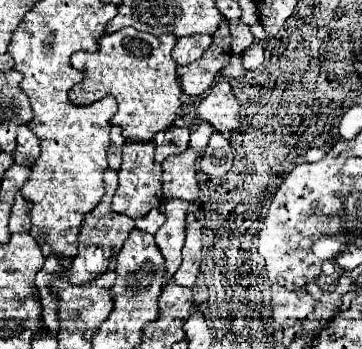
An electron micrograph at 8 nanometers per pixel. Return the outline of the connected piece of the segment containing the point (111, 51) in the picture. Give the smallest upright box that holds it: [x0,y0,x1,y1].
[69,28,181,140]

